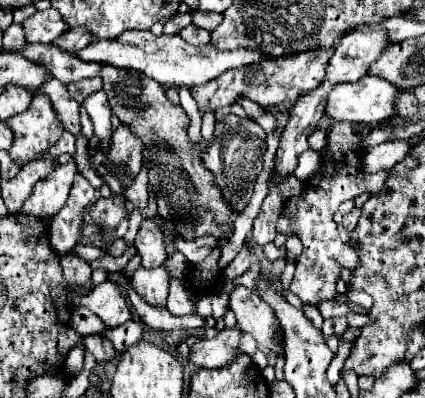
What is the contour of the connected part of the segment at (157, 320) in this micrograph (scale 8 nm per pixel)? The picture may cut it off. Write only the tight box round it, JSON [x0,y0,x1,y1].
[129,286,203,330]

